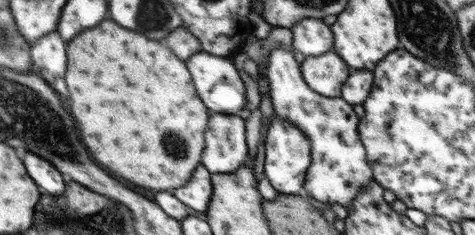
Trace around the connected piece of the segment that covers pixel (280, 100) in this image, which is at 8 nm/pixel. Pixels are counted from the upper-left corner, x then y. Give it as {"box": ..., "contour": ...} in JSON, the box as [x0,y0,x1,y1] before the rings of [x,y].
{"box":[266,49,374,210],"contour":[[[272,49],[266,74],[275,114],[298,125],[312,145],[312,164],[308,167],[303,184],[306,195],[318,202],[339,204],[350,210],[352,202],[360,196],[370,181],[374,181],[374,171],[359,139],[359,117],[354,113],[354,104],[341,96],[328,98],[312,90],[303,78],[302,66],[294,59],[294,51]]]}

